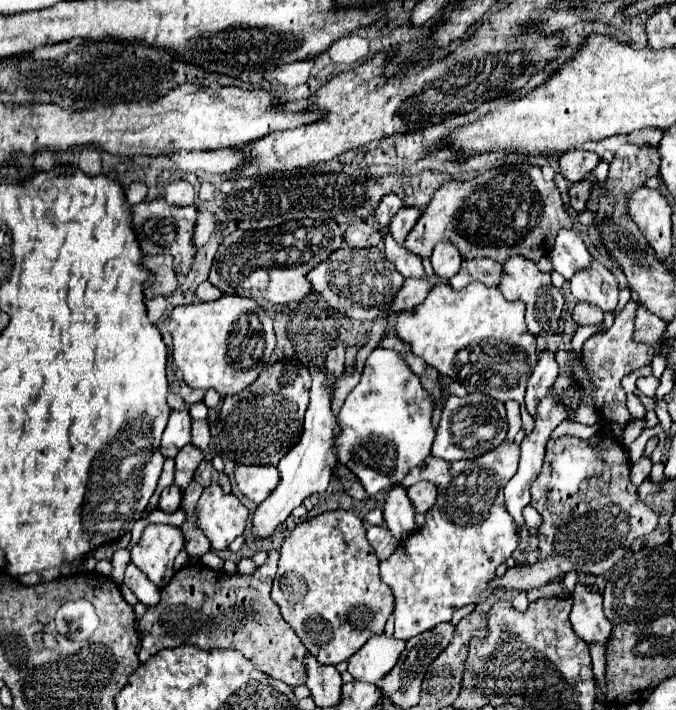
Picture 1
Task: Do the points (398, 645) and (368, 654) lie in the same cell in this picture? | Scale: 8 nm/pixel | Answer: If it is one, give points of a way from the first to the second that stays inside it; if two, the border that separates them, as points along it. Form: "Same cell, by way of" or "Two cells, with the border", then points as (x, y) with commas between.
Same cell, by way of (383, 652)

